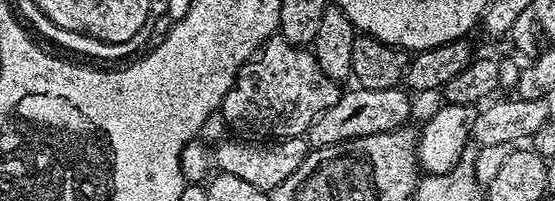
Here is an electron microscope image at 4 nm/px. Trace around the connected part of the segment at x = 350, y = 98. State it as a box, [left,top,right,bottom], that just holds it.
[309,87,413,147]

